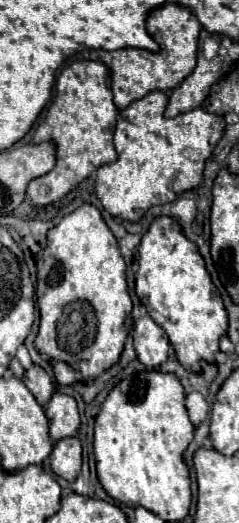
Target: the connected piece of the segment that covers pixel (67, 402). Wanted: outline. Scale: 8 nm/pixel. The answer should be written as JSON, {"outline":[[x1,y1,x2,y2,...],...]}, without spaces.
{"outline":[[54,392,52,400,46,406,46,416,50,420,50,436,52,440,74,436,80,428,80,412,78,404,72,396]]}

